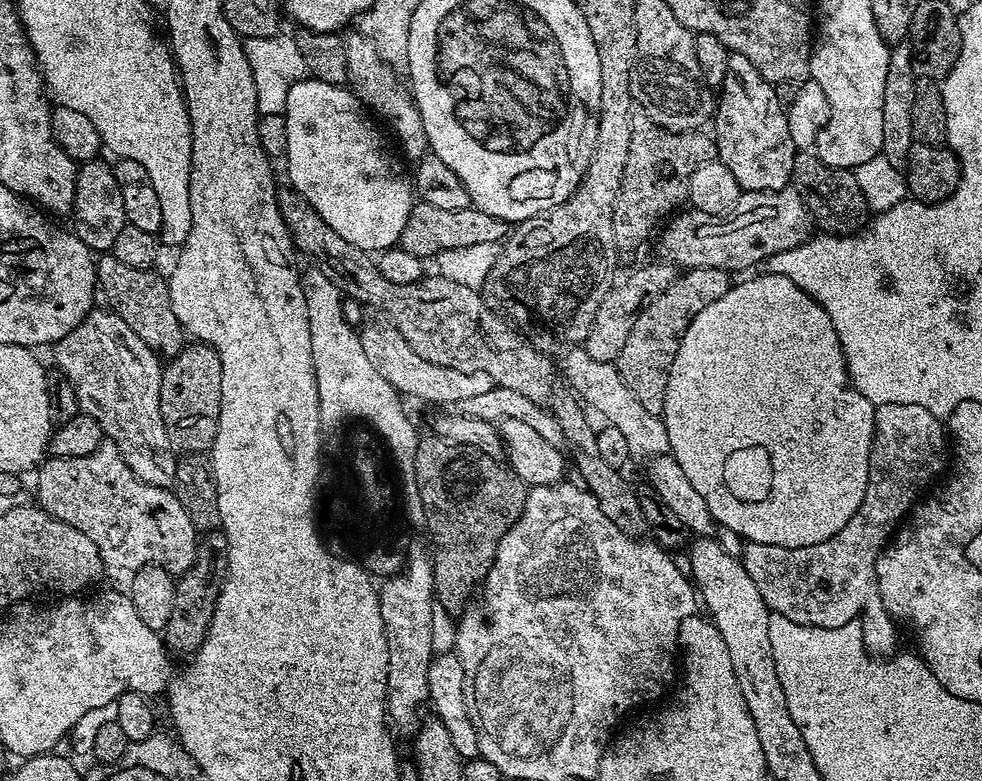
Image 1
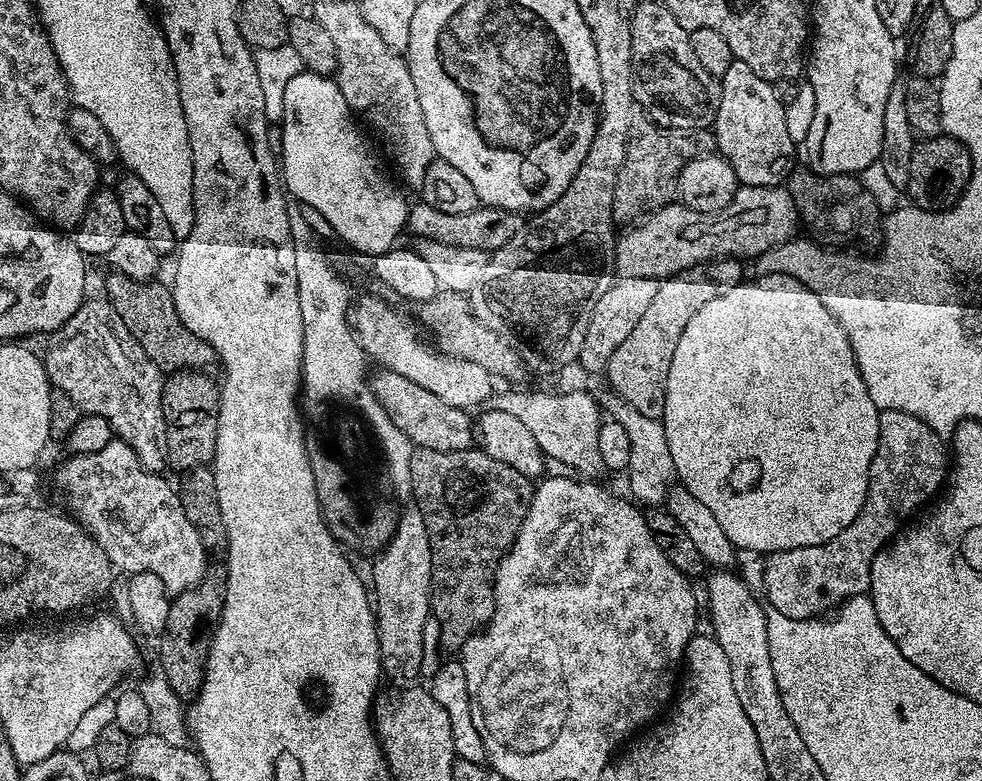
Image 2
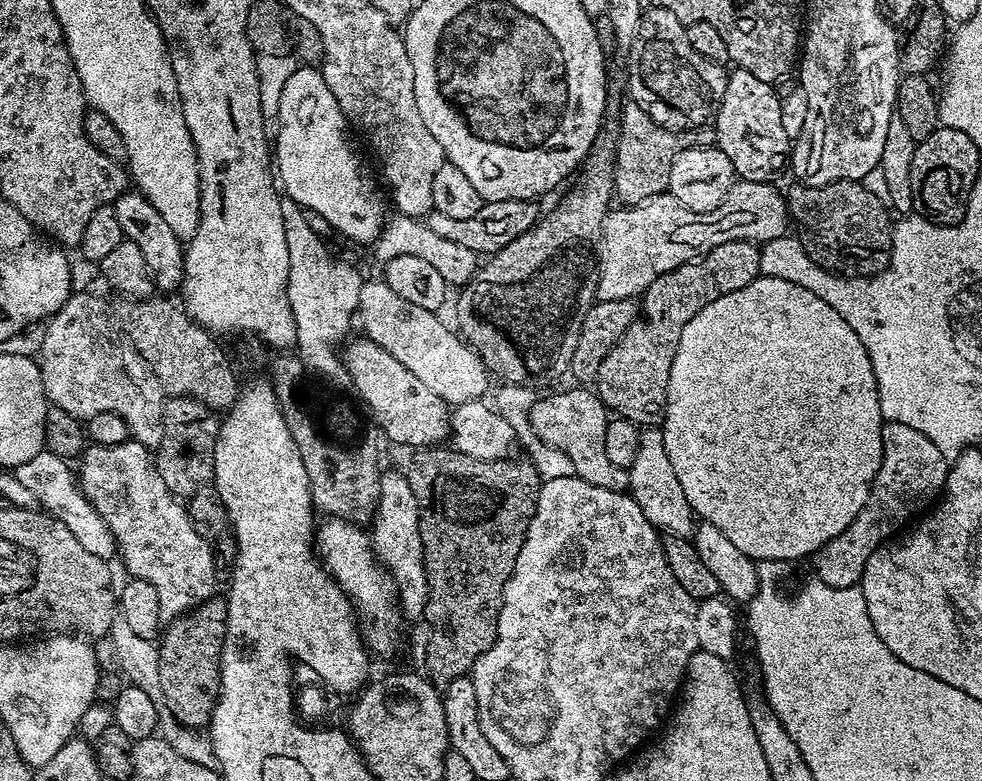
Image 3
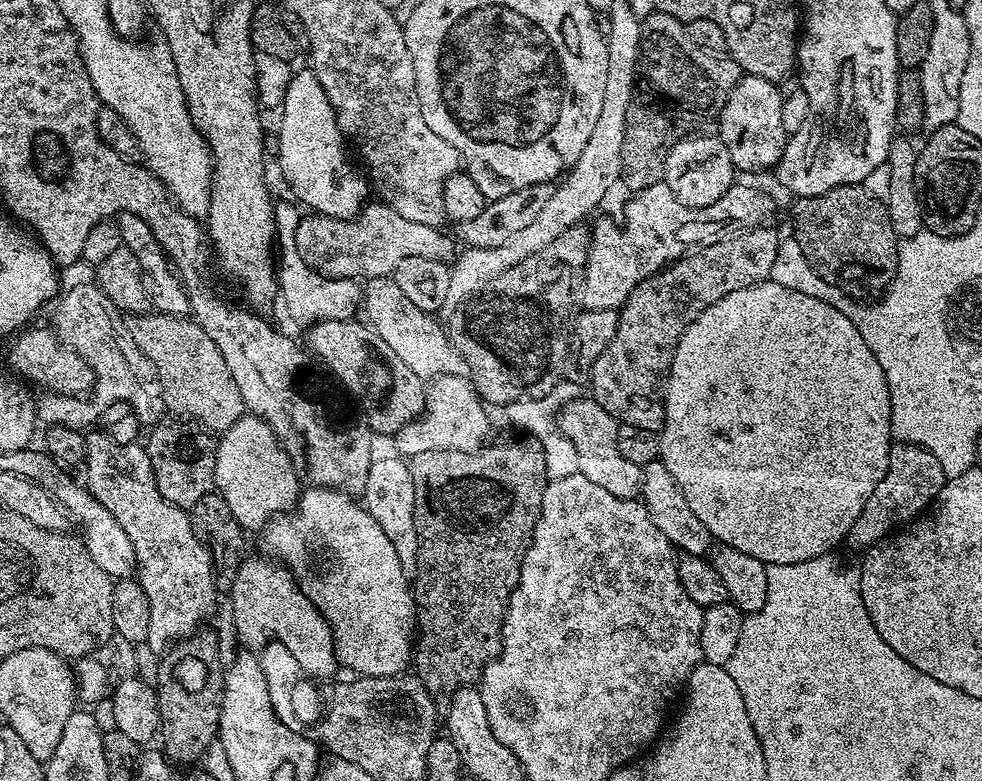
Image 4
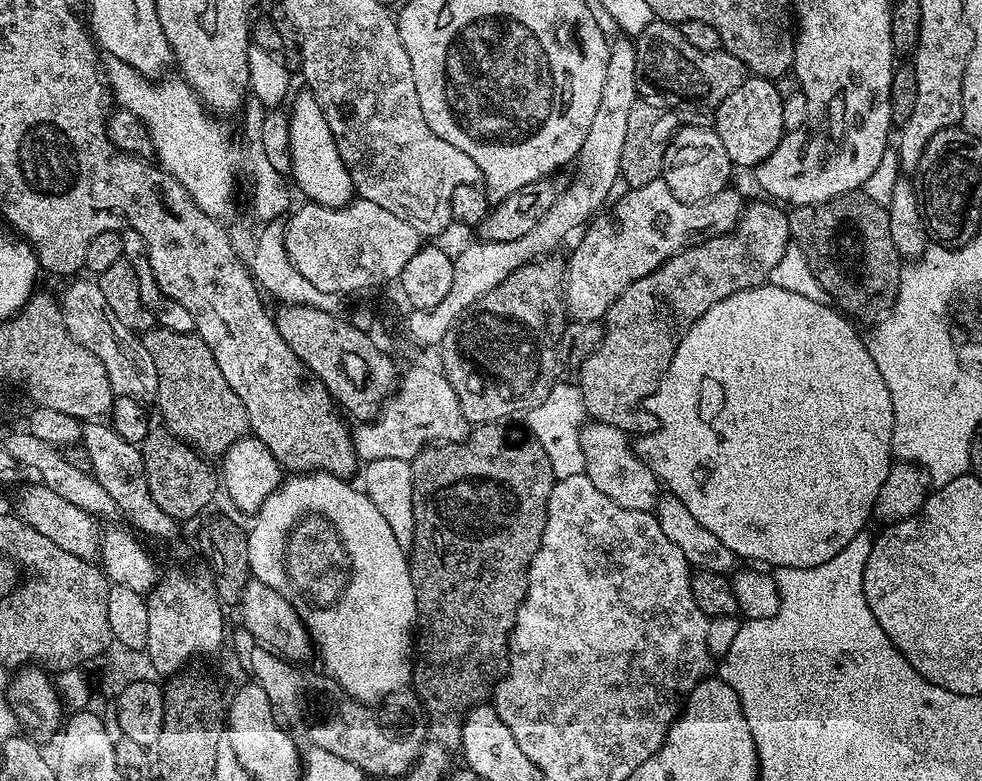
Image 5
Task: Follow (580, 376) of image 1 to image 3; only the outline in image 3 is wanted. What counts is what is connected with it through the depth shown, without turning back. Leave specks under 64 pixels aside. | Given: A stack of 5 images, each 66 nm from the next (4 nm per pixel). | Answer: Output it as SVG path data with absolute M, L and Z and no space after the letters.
M648 426L640 433L638 454L634 454L634 462L628 467L627 491L642 506L642 514L664 536L691 537L696 530L697 521L690 502L686 502L686 494L682 494L682 486L678 482L678 474L674 474L674 466L670 462L670 454L666 454L664 434L659 427Z

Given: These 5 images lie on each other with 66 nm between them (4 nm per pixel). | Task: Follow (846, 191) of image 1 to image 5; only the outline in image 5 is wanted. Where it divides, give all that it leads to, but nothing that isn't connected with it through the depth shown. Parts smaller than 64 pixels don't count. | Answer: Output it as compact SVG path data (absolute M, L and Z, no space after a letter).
M860 190L847 192L821 204L798 204L788 212L788 235L798 251L806 254L809 271L816 275L820 289L829 297L833 296L831 299L837 309L857 321L866 319L871 312L883 313L891 309L900 285L902 257L890 236L887 207L872 201Z

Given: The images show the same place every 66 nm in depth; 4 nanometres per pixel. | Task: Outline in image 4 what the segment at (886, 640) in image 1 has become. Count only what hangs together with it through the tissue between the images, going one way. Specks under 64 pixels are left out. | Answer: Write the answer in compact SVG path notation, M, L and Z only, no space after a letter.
M893 443L888 473L878 482L874 494L870 494L862 514L858 514L858 522L854 522L848 532L847 543L859 550L867 550L871 544L880 543L901 526L915 521L944 489L945 479L942 466L938 466L938 458L934 458L934 454L916 444Z

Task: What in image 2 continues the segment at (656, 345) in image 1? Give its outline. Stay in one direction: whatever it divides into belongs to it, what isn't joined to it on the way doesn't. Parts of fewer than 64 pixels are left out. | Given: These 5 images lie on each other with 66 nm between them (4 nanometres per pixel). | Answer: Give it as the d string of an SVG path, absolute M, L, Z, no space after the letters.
M721 258L709 260L706 264L696 264L676 276L659 281L656 285L654 299L646 306L646 314L638 321L638 326L614 350L606 369L606 377L612 383L611 391L619 396L638 414L646 414L646 418L663 421L666 406L666 382L670 374L670 362L674 362L674 350L678 347L678 338L682 338L682 330L686 330L686 322L706 306L706 302L714 302L726 290L734 290L745 279L744 268L739 259Z

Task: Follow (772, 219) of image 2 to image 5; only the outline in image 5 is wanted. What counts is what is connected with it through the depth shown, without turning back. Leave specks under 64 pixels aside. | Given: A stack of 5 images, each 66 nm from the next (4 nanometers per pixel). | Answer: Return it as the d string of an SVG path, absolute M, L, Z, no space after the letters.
M663 178L647 182L641 188L627 189L624 197L613 203L612 216L597 214L592 217L590 223L583 229L580 241L572 252L572 258L566 262L566 275L564 278L564 302L566 311L572 320L598 320L603 321L608 313L608 307L613 304L638 278L650 274L658 266L662 266L672 256L677 256L685 248L693 248L715 236L721 236L732 231L736 227L741 215L740 196L733 190L720 192L714 198L702 202L682 202L674 198L670 186L666 186Z

